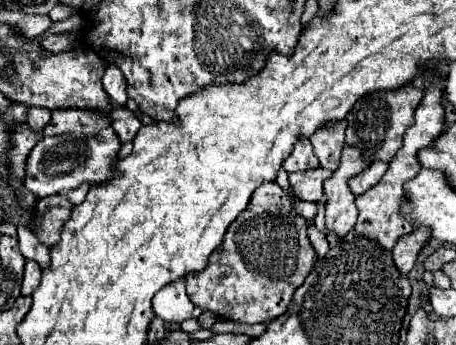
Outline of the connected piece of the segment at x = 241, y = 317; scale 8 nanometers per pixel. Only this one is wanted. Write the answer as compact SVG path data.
M264 182L256 188L256 192L250 198L248 208L230 224L230 228L224 234L224 240L214 254L208 258L208 266L202 272L190 272L186 276L186 288L188 296L194 306L202 310L210 310L226 320L236 320L244 324L268 324L270 320L284 314L292 302L292 296L298 286L302 286L304 278L308 276L316 252L306 236L306 220L296 214L294 202L298 196L290 188L288 192L282 190L276 182Z

